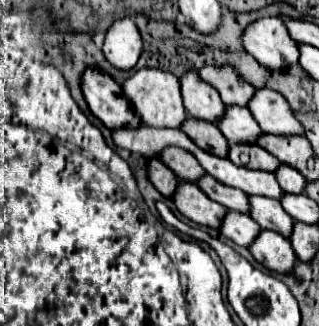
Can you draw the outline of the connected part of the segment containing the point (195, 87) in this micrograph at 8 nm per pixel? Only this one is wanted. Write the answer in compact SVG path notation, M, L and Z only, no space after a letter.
M196 70L184 72L184 76L180 78L180 90L188 116L216 122L216 118L220 118L220 114L224 112L224 102L220 100L220 94L216 94L214 86L200 80Z

